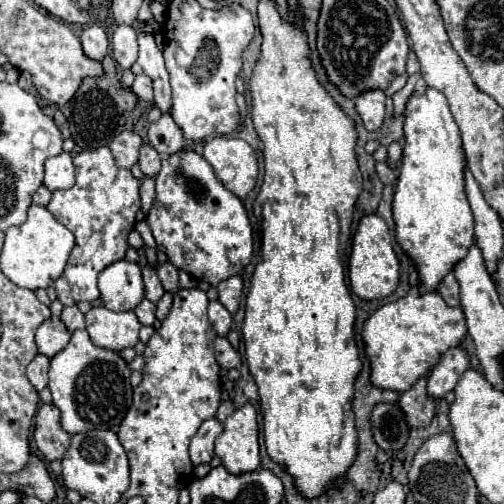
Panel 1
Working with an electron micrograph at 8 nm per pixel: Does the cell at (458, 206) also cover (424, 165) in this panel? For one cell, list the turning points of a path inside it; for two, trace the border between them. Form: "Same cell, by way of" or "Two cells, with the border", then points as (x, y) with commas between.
Same cell, by way of (445, 192)

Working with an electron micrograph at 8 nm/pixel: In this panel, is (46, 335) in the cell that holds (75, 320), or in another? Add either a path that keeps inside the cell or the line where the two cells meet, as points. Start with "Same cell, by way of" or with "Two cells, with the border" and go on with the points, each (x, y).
Two cells, with the border (65, 306), (62, 309), (62, 314), (60, 315), (60, 317), (62, 318), (64, 325), (66, 325), (66, 329), (68, 329), (68, 331), (71, 334)

